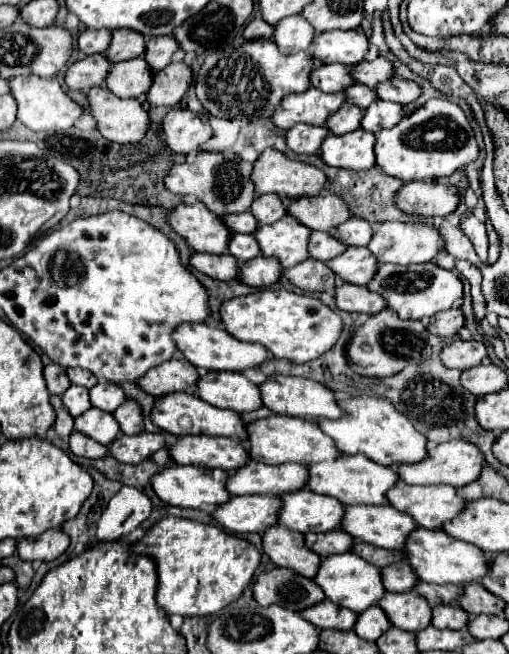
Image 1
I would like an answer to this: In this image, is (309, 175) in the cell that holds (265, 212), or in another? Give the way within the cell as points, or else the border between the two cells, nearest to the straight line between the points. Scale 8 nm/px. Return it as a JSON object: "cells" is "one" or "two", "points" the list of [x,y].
{"cells":"two","points":[[257,195],[274,193],[280,196],[280,198],[288,200]]}

